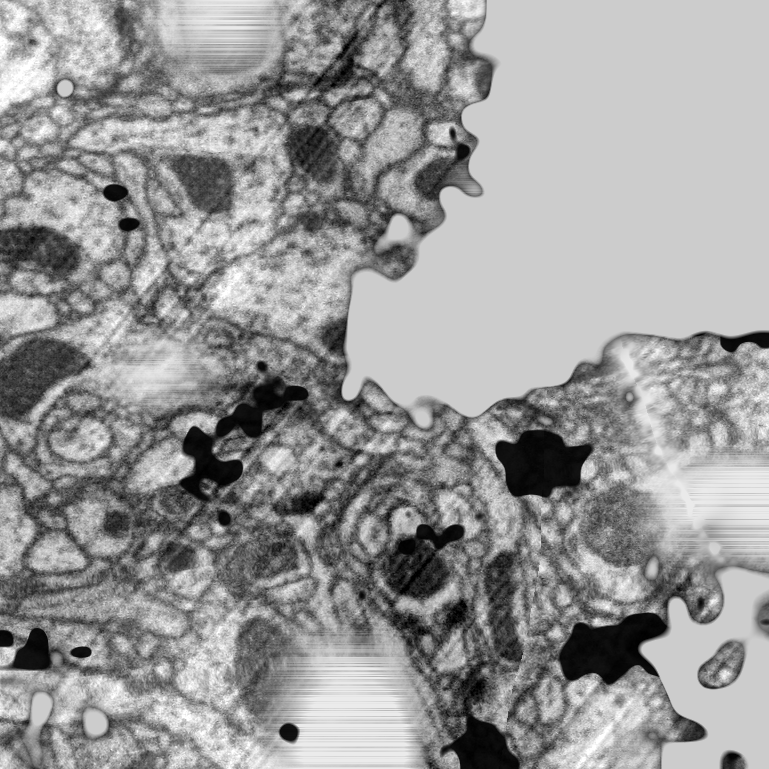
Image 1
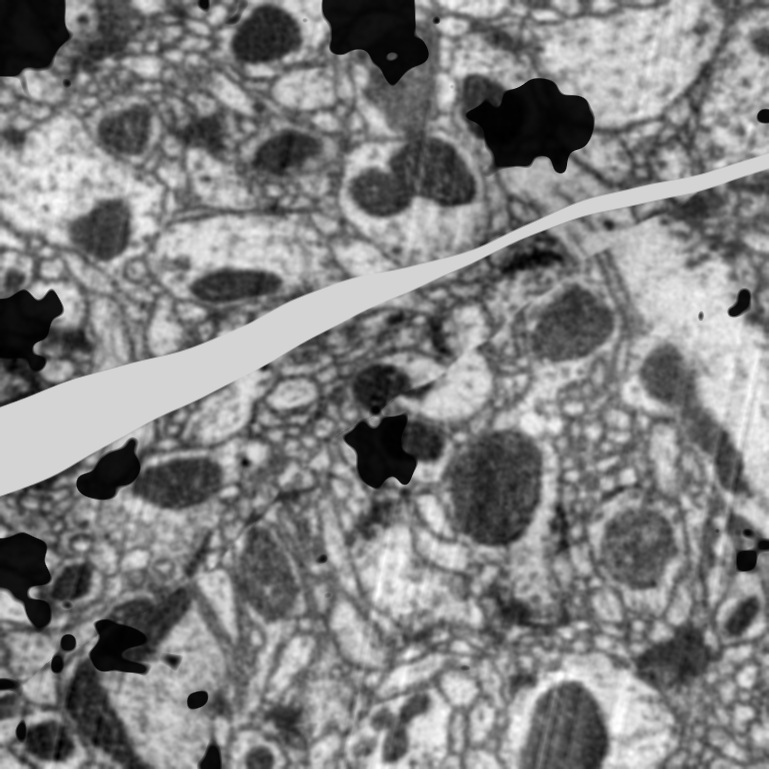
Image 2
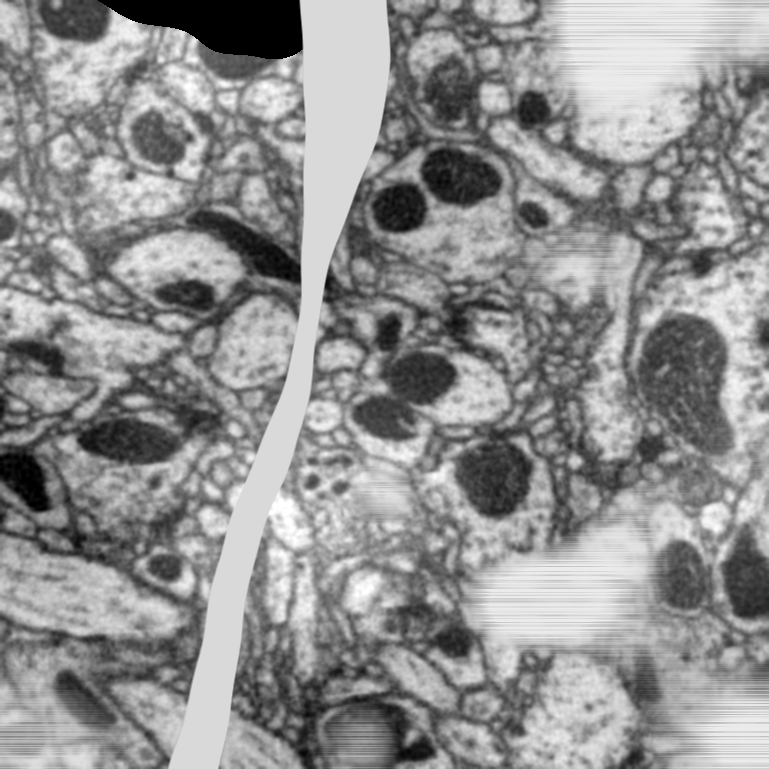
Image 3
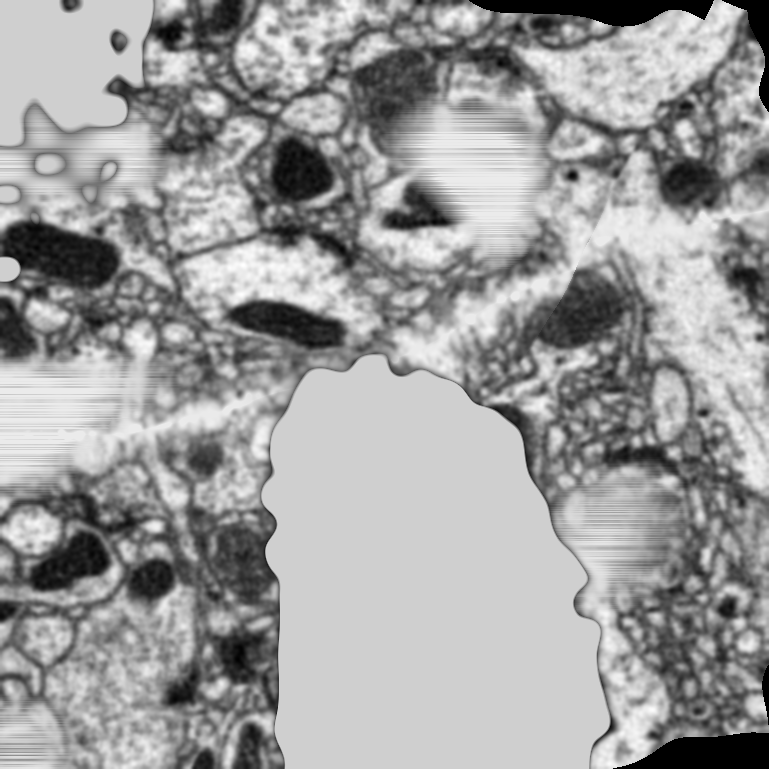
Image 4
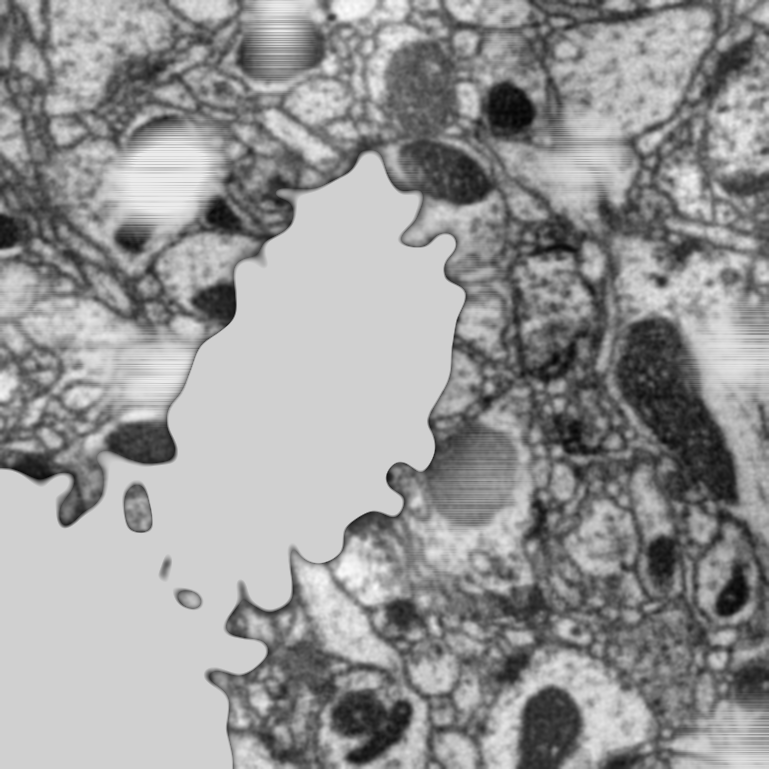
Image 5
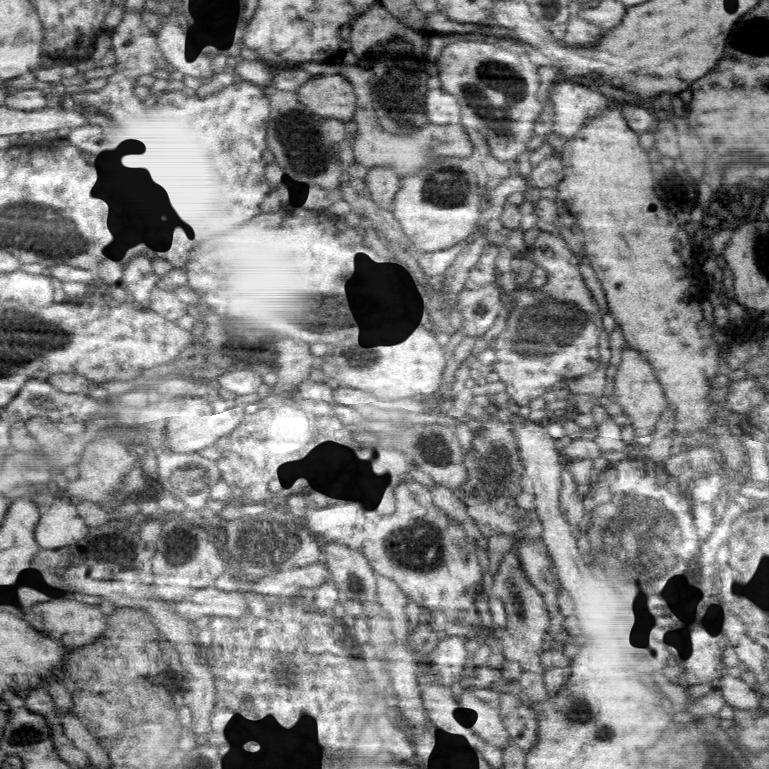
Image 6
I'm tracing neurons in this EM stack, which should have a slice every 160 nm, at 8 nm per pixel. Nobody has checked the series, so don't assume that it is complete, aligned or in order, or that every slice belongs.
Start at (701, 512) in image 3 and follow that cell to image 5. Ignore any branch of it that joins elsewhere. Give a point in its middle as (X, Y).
(702, 528)

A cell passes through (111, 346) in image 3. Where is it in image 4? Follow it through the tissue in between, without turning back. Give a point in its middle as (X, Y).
(44, 316)

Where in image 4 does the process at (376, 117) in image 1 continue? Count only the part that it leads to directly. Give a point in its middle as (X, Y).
(315, 112)

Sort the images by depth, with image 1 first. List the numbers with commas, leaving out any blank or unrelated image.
1, 6, 4, 2, 5, 3

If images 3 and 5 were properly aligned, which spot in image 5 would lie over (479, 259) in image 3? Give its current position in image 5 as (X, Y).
(467, 257)

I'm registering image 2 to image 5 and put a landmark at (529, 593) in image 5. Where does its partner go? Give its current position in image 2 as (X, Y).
(548, 601)

